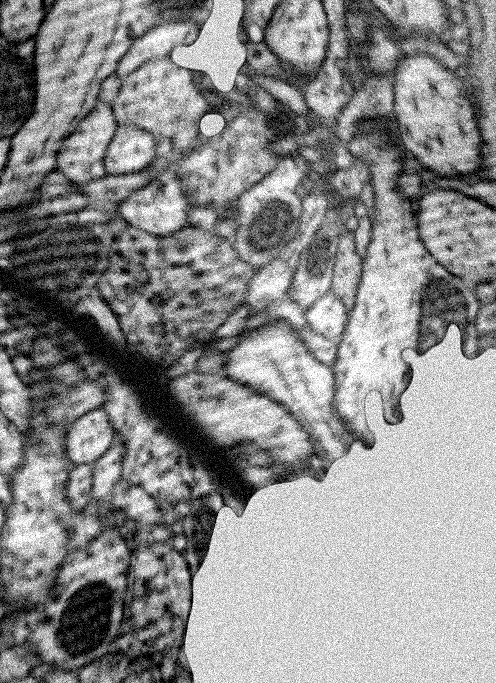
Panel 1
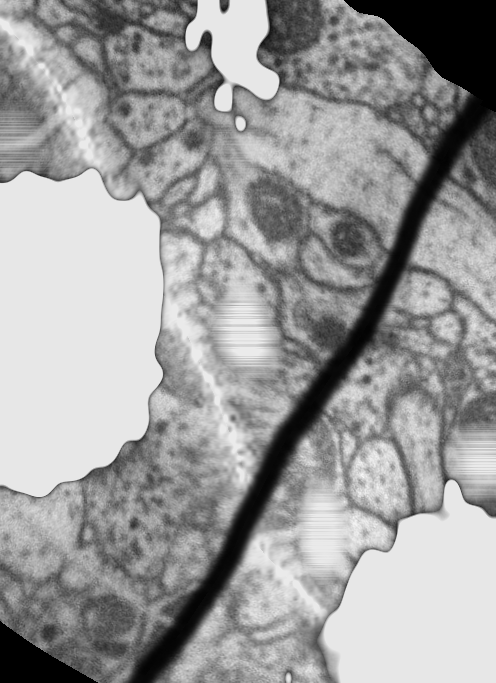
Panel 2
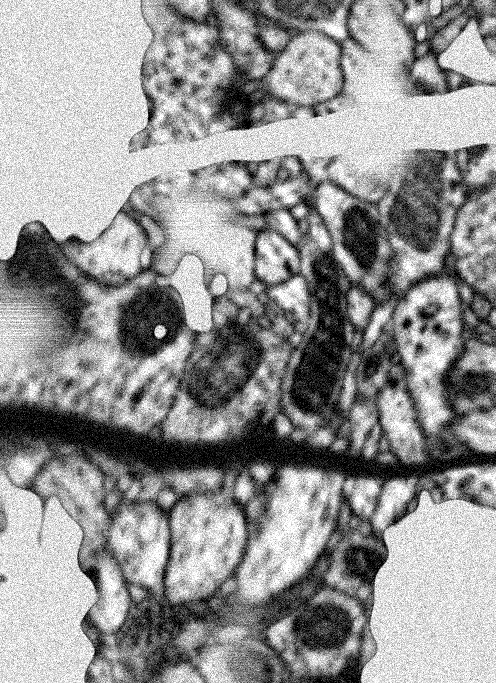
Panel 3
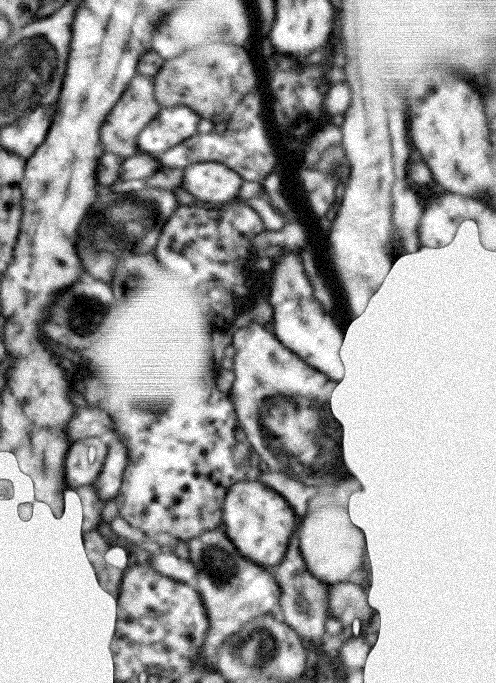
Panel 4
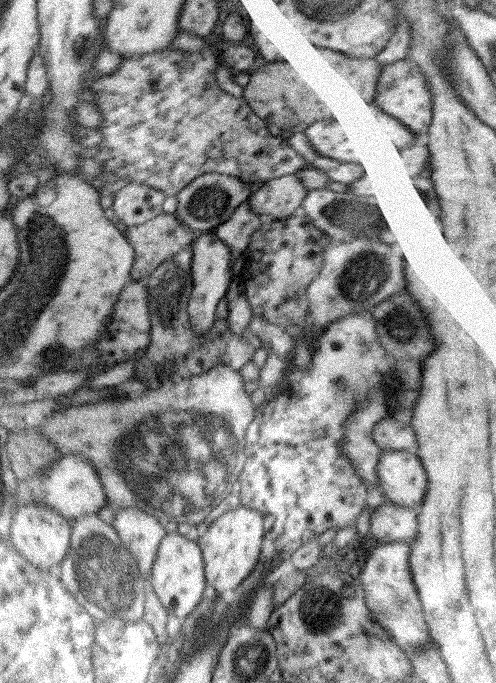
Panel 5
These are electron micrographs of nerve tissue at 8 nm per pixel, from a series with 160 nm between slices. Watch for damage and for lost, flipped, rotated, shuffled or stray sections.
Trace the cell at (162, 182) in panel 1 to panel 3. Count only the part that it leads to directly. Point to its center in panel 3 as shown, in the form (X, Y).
(274, 259)

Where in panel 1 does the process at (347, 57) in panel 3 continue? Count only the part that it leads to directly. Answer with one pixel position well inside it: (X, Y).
(83, 154)

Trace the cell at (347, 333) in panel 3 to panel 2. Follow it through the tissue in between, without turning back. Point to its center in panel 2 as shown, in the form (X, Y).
(324, 324)

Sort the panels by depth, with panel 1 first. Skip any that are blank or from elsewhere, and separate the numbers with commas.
1, 4, 5, 2, 3

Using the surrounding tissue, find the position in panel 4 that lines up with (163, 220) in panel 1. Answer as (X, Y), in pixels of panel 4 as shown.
(211, 181)

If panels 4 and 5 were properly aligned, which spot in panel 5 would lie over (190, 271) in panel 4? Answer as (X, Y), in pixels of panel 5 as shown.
(301, 274)

